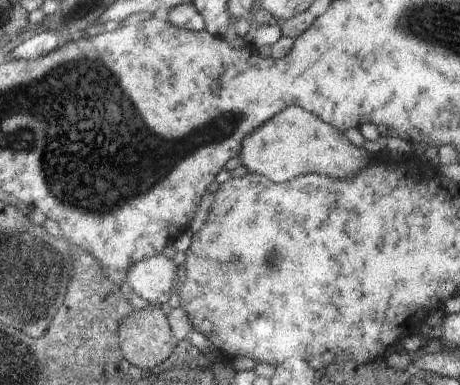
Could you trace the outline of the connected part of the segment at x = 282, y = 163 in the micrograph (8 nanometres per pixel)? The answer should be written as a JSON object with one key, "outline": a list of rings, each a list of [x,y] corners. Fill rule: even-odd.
{"outline":[[[299,106],[285,107],[265,123],[262,123],[259,128],[255,128],[248,136],[245,136],[237,156],[249,172],[261,174],[269,181],[278,184],[303,174],[321,174],[338,180],[350,178],[377,158],[376,155],[369,153],[365,148],[351,145],[344,136],[344,132],[334,129],[332,125],[319,120],[318,117]]]}

